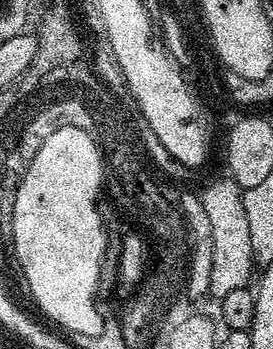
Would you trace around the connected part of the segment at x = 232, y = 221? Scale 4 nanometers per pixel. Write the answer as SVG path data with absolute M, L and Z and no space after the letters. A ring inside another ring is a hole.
M226 177L207 185L201 195L203 203L207 203L207 213L215 231L215 269L211 269L209 295L214 300L221 300L234 289L250 284L251 271L255 268L253 250L251 249L251 231L248 228L247 213L243 208L244 192L235 189Z

